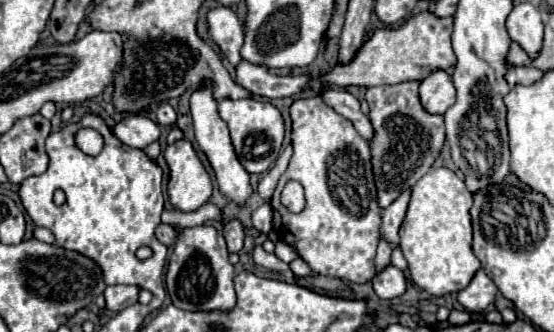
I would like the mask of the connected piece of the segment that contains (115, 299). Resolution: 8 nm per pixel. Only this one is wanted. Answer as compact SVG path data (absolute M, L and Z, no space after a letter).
M113 285L105 289L105 307L109 311L123 311L125 307L137 303L139 287L135 285Z

